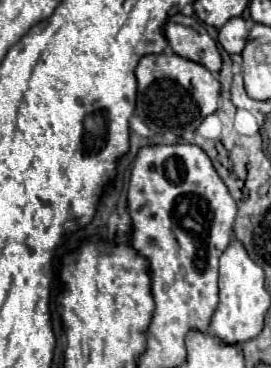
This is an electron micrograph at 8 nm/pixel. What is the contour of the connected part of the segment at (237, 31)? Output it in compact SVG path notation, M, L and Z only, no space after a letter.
M241 16L231 18L221 30L219 30L219 42L221 46L229 52L229 54L239 54L245 44L247 44L247 37L249 30L246 20Z

